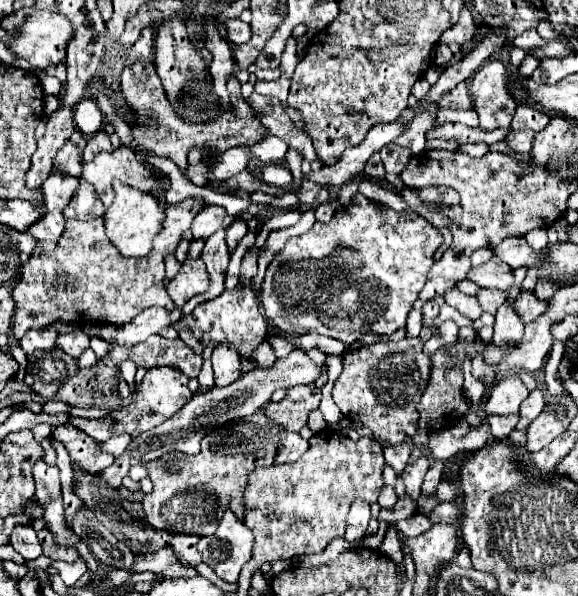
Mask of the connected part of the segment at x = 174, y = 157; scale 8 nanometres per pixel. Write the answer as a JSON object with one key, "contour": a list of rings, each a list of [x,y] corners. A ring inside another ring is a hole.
{"contour":[[[153,24],[147,26],[147,28],[143,28],[139,40],[129,48],[127,64],[125,64],[123,74],[121,74],[123,96],[125,96],[127,104],[131,106],[131,110],[135,112],[137,124],[140,124],[131,127],[132,134],[135,140],[148,150],[153,151],[158,156],[170,158],[181,171],[185,172],[185,175],[192,183],[198,186],[206,185],[209,181],[209,168],[207,166],[193,166],[187,161],[187,154],[189,154],[189,150],[193,146],[209,148],[211,152],[217,152],[219,154],[219,152],[225,152],[225,150],[229,150],[233,146],[239,146],[239,144],[253,146],[255,142],[259,142],[267,134],[267,130],[263,128],[263,124],[259,124],[259,120],[257,120],[257,116],[255,116],[251,107],[245,104],[245,100],[241,98],[241,84],[237,82],[235,76],[231,76],[227,80],[227,90],[231,94],[231,102],[237,108],[235,112],[224,113],[209,124],[191,124],[179,120],[177,114],[171,108],[171,104],[169,104],[169,100],[167,100],[167,96],[163,92],[161,80],[159,80],[159,76],[155,72],[155,64],[153,64],[155,40],[153,40],[153,36],[155,36],[155,26]],[[247,107],[249,107],[249,111],[240,111],[238,109],[246,109]]]}

